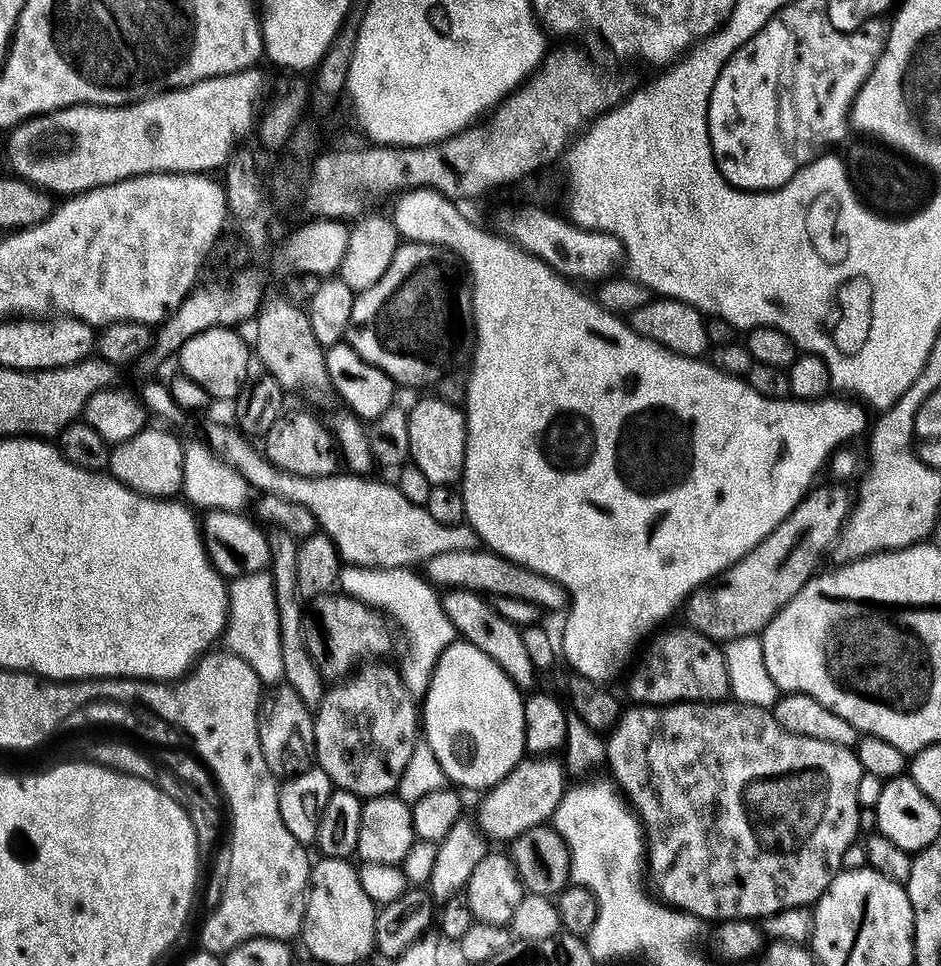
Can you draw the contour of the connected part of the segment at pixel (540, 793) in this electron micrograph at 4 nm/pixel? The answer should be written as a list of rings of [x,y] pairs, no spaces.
[[[532,756],[521,759],[520,763],[506,774],[504,780],[498,781],[483,793],[484,801],[480,804],[478,827],[489,841],[504,840],[510,842],[522,830],[530,830],[539,824],[551,821],[556,808],[566,791],[564,776],[565,765],[552,756]]]

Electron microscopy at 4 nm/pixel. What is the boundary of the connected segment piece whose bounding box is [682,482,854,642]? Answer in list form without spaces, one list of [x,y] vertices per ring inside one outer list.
[[[831,483],[809,490],[758,546],[738,558],[725,572],[719,572],[713,580],[699,584],[682,608],[682,616],[684,612],[688,619],[685,620],[687,627],[717,642],[763,633],[764,627],[781,612],[786,602],[812,579],[818,568],[816,563],[829,555],[842,526],[848,521],[854,503],[853,493],[849,489],[847,492],[843,483]]]

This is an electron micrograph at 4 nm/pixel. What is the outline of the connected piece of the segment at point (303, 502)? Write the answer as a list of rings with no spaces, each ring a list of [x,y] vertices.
[[[212,424],[205,430],[203,439],[209,448],[229,464],[247,482],[249,489],[257,493],[278,494],[278,498],[286,498],[286,502],[298,502],[298,506],[306,506],[310,514],[314,514],[319,531],[327,534],[334,542],[341,561],[345,565],[356,564],[360,568],[412,568],[422,566],[434,554],[446,554],[449,550],[474,550],[481,547],[482,541],[478,533],[467,522],[458,526],[446,526],[437,522],[423,504],[415,504],[406,499],[396,489],[395,483],[383,484],[380,480],[368,480],[364,474],[333,474],[330,476],[299,476],[286,470],[276,468],[264,456],[259,447],[256,448],[251,439],[239,428],[228,424]]]

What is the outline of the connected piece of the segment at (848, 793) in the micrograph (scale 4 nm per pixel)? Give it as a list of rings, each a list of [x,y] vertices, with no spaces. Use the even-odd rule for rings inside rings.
[[[681,702],[679,704],[638,704],[628,706],[621,711],[616,724],[606,736],[604,754],[606,765],[612,773],[611,779],[620,789],[625,801],[634,809],[644,829],[646,841],[646,880],[655,899],[679,912],[688,912],[702,922],[722,920],[756,920],[787,908],[808,908],[830,886],[832,877],[841,871],[842,854],[851,844],[857,843],[861,835],[858,814],[858,782],[866,771],[865,765],[855,756],[852,748],[843,748],[830,742],[818,742],[818,738],[806,738],[790,734],[774,722],[771,711],[759,708],[756,704],[739,702],[717,702],[715,704],[697,704]]]

